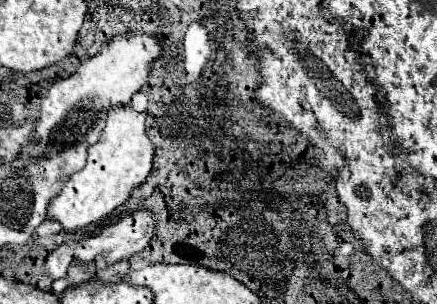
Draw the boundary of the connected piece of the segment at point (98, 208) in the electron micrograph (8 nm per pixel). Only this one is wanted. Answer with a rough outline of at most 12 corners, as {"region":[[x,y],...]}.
{"region":[[108,113],[88,163],[48,217],[76,231],[122,205],[152,169],[146,113]]}

